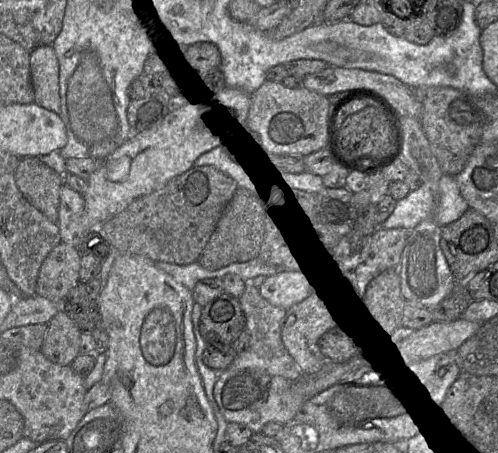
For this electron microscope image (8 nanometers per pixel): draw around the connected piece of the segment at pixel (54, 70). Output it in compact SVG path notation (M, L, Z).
M42 45L30 52L34 103L60 115L59 64L54 48Z

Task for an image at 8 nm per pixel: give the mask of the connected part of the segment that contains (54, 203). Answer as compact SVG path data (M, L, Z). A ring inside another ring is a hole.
M39 157L20 158L15 172L17 188L23 197L51 222L58 223L59 193L64 184L57 174Z

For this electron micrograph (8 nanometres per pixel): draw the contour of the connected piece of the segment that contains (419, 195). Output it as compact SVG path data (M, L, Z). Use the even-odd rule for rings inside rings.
M442 175L438 182L438 195L434 195L430 187L422 183L421 186L401 200L396 202L391 215L379 225L382 229L403 228L411 231L423 220L433 220L443 227L459 219L468 210L469 206L462 197L458 184L453 176Z

